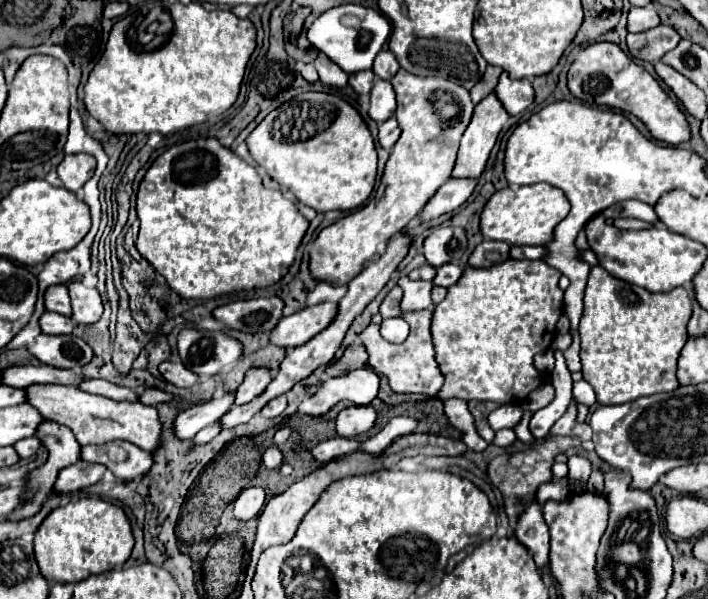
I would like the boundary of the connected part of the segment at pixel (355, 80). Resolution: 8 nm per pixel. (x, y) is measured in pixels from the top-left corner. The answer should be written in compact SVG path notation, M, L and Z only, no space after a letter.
M359 71L359 73L349 75L349 85L353 87L357 95L367 95L373 87L373 81L375 81L373 71Z

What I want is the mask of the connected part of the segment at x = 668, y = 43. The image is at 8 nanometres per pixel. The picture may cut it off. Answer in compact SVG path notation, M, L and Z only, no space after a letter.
M657 25L643 33L629 33L627 47L633 57L653 63L653 61L661 59L667 51L671 51L679 43L679 39L681 37L677 35L677 31L673 27Z

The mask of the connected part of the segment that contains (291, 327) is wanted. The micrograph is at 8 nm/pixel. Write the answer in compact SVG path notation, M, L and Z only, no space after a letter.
M323 301L315 307L305 307L289 317L283 317L273 331L269 333L269 343L293 349L301 343L307 343L321 327L329 325L329 319L333 319L333 311L337 311L337 303Z

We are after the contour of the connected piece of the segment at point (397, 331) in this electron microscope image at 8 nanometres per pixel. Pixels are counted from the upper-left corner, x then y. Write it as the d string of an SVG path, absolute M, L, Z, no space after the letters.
M395 317L395 319L383 319L381 323L381 335L391 341L391 343L403 343L409 335L409 325L401 319L401 317Z

